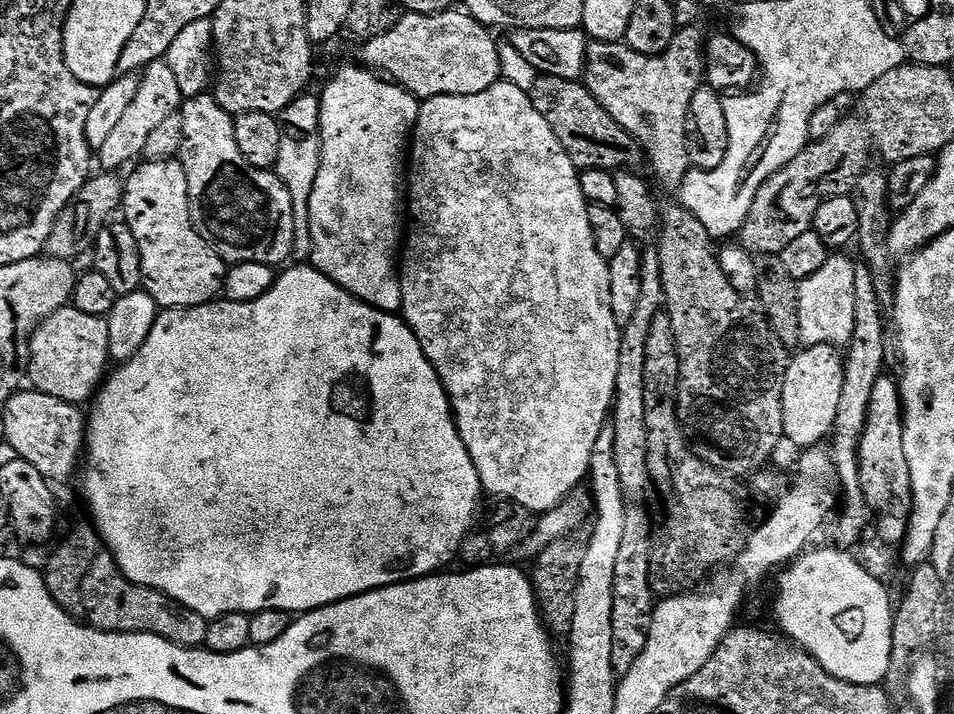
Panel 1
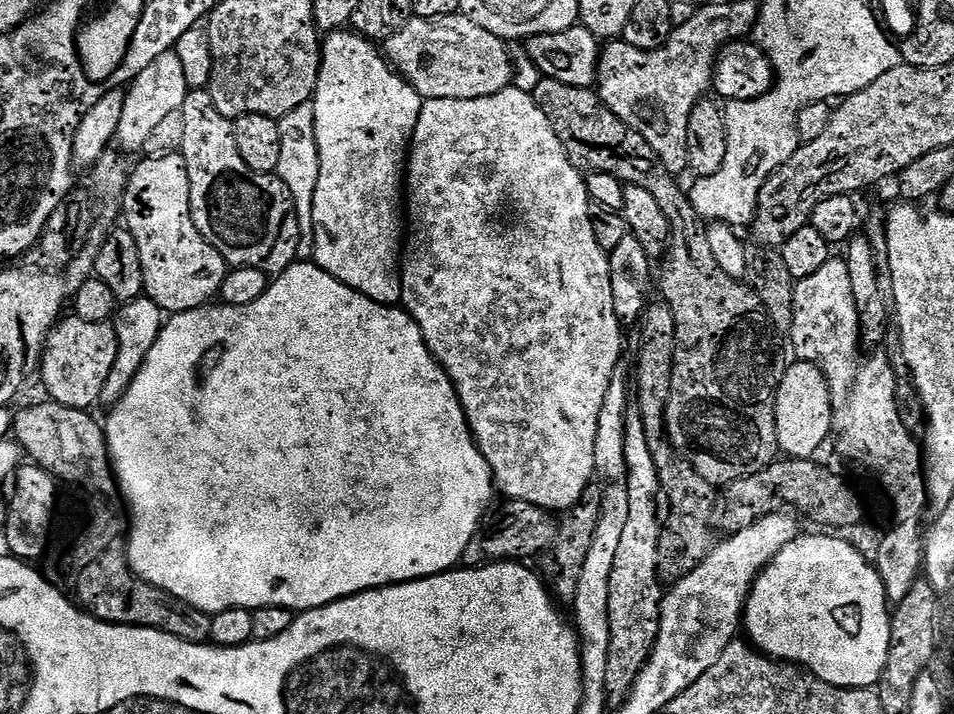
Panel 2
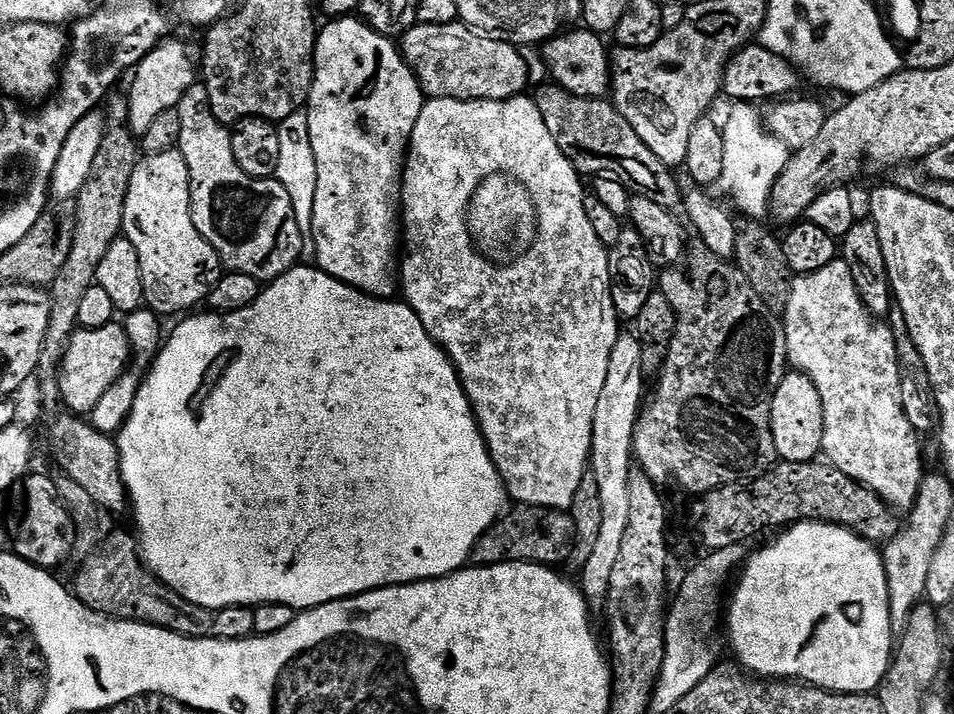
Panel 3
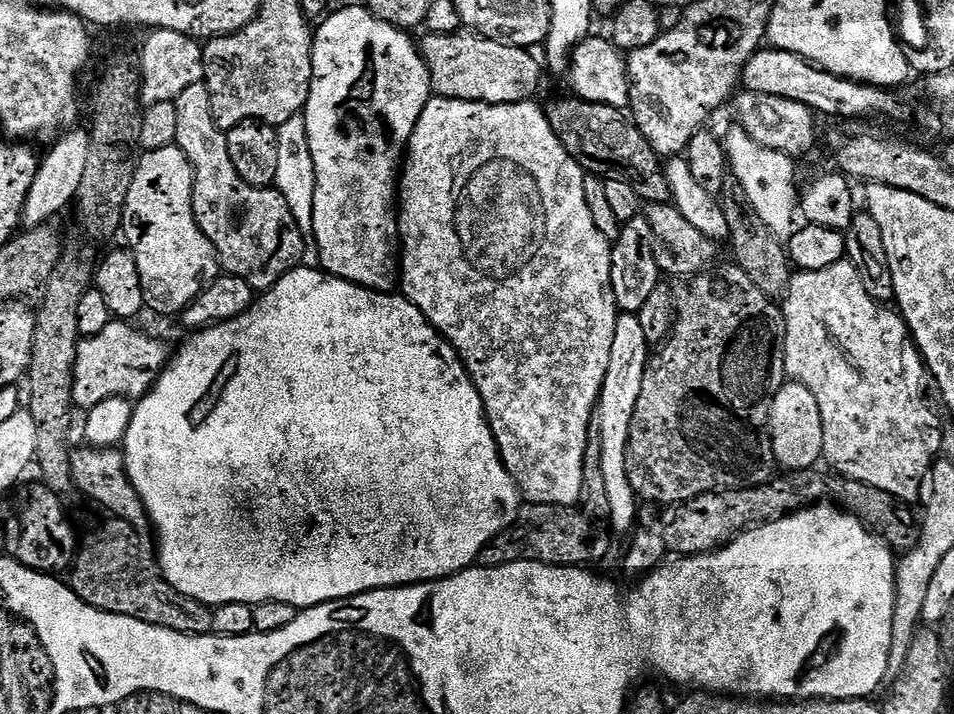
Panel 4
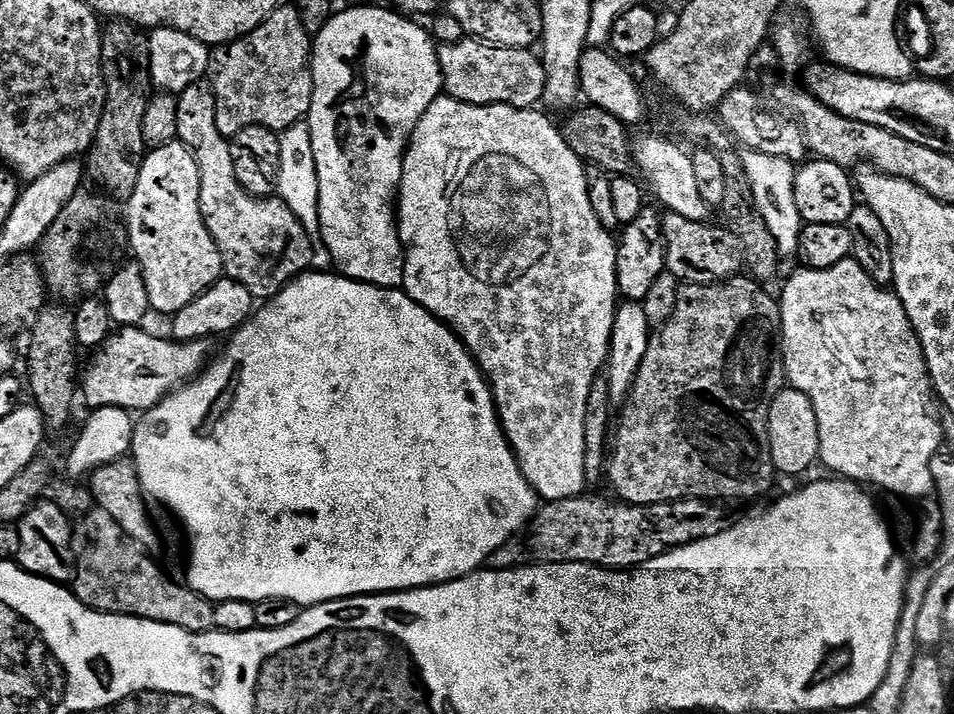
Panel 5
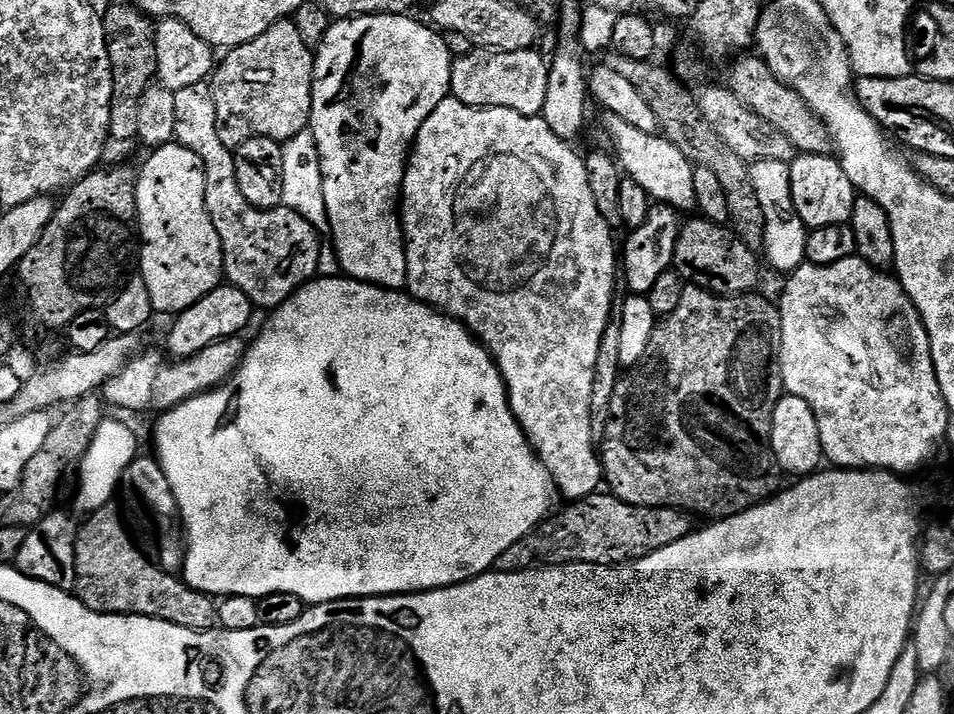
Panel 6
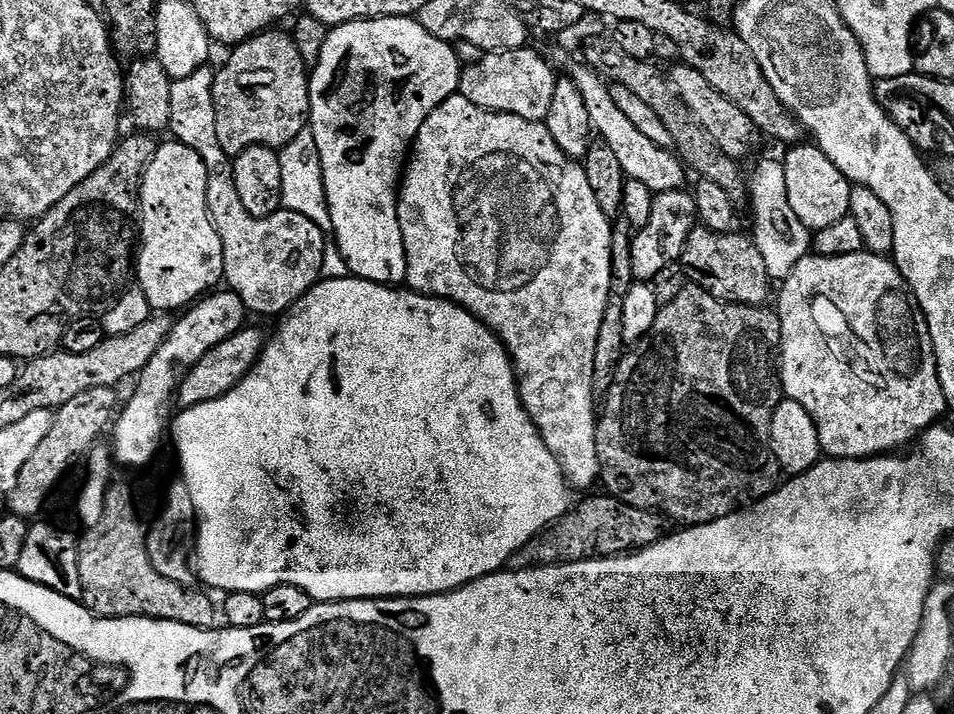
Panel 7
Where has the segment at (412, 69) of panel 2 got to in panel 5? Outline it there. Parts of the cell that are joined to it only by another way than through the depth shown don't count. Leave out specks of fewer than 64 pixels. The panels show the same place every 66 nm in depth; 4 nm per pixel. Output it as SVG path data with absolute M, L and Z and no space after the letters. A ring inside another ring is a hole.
M465 38L453 44L440 44L440 69L444 75L444 92L458 102L467 104L509 104L511 108L530 108L544 99L546 74L544 65L535 51L527 48L497 48L495 44L485 44L482 40Z

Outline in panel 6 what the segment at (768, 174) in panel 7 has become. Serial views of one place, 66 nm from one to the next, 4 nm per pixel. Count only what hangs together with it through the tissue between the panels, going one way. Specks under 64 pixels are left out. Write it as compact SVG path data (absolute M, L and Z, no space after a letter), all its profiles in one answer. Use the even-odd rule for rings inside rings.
M758 160L751 165L750 171L764 215L762 252L768 255L769 262L778 271L791 274L805 263L804 251L809 229L805 228L802 218L798 218L798 210L794 210L790 194L790 167L783 160Z

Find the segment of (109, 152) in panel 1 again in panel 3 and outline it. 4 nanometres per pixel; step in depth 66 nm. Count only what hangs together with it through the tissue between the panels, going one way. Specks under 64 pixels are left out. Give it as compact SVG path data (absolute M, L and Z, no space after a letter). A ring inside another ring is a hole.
M173 38L165 39L155 45L151 50L145 52L140 63L136 65L132 76L132 89L126 92L128 97L128 126L137 137L146 134L161 114L166 110L176 109L182 102L182 94L190 90L198 82L198 64L188 57L188 48L179 44Z

